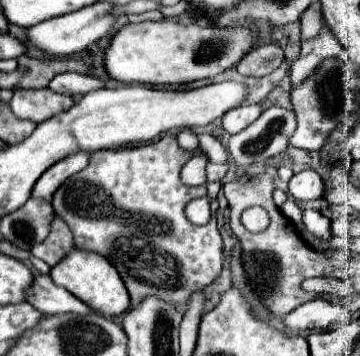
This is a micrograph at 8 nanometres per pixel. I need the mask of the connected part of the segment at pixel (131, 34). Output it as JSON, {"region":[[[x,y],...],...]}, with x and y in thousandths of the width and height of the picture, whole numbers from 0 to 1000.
{"region":[[[447,53],[447,59],[397,59],[397,65],[353,65],[336,76],[314,104],[303,132],[292,138],[286,183],[308,222],[336,233],[403,233],[403,239],[508,239],[547,222],[575,222],[603,205],[619,205],[625,194],[647,188],[703,126],[708,98],[692,81],[597,81],[597,76],[553,76],[553,65],[503,70],[481,53]]]}

